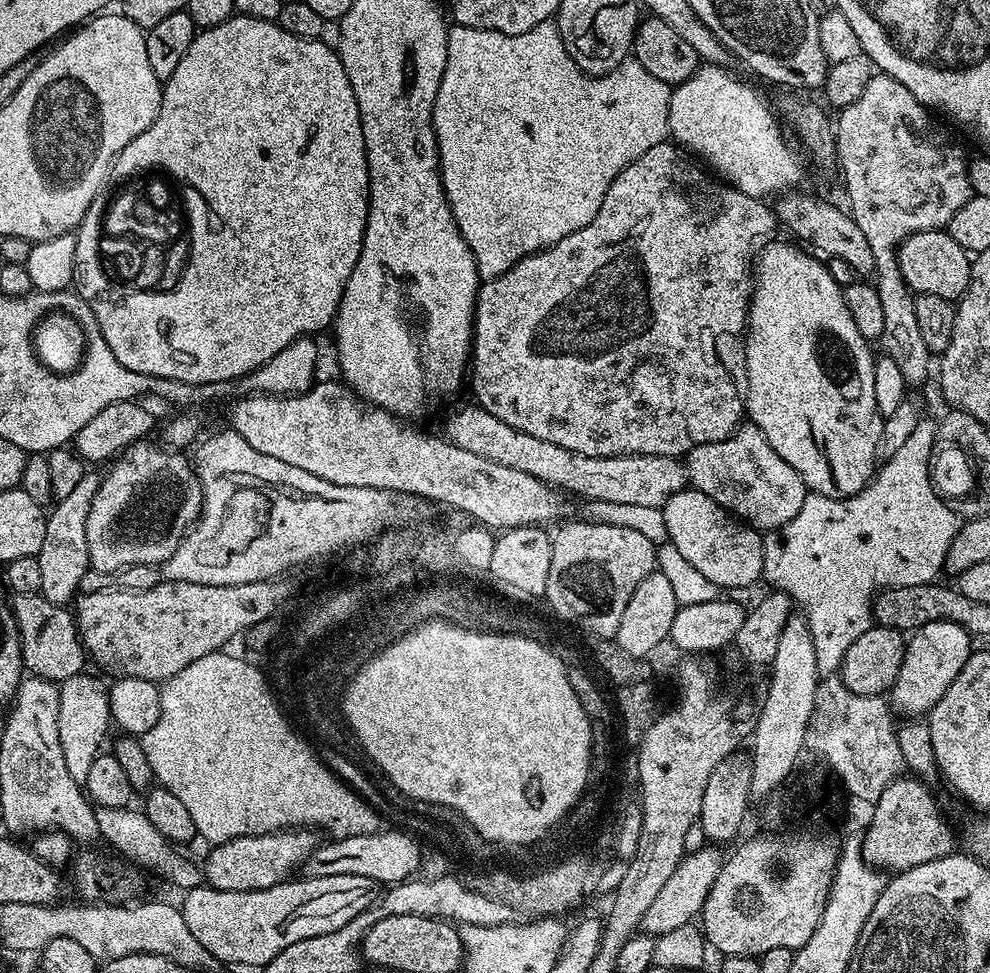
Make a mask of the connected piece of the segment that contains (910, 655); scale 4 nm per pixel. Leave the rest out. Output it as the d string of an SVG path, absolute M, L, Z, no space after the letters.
M930 622L916 629L907 637L902 658L902 670L890 689L890 707L893 713L904 718L920 718L932 711L942 694L950 690L950 682L958 678L958 670L966 666L966 658L974 651L973 637L961 624L954 622Z

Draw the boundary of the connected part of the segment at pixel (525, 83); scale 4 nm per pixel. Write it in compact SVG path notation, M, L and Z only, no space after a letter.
M552 20L542 22L538 26L534 26L534 30L526 30L526 34L518 34L511 36L510 34L502 34L494 30L486 30L485 28L467 28L461 24L449 27L448 29L448 69L444 71L442 82L438 86L438 94L436 101L432 107L432 125L436 131L436 145L440 151L440 177L444 183L444 193L448 199L450 210L456 219L458 230L462 234L462 238L468 243L468 248L474 254L476 259L476 269L480 271L484 280L494 280L501 276L506 270L510 270L522 258L532 256L535 252L540 252L544 248L551 248L553 244L558 243L562 238L566 238L570 234L574 234L574 230L582 230L582 226L586 226L594 218L594 214L598 214L598 210L602 206L602 202L606 198L606 190L610 190L610 186L614 182L614 178L618 178L618 174L627 164L633 164L642 154L646 154L646 150L650 150L650 146L658 146L665 143L669 139L668 119L670 118L670 98L672 97L672 88L666 82L662 82L662 78L654 78L654 74L650 74L646 70L646 66L642 66L635 58L623 60L622 63L610 70L607 76L587 76L581 68L574 62L574 58L570 58L570 54L566 50L566 46L562 42L560 32L556 28Z

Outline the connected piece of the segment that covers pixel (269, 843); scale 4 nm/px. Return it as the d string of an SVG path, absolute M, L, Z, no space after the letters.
M285 830L227 840L225 844L215 845L212 853L202 861L203 879L207 887L227 892L253 892L278 886L310 858L318 845L316 836L312 830Z

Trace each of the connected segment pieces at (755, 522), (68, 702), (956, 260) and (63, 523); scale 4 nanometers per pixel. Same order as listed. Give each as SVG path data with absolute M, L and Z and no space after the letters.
M741 423L724 440L703 444L689 452L686 471L688 484L695 491L714 498L726 511L761 533L786 526L802 510L806 489L802 478L798 478L798 470L778 455L778 450L766 442L766 434L754 423Z
M83 672L78 675L61 681L59 685L59 708L58 708L58 734L62 743L62 754L66 763L66 770L70 773L70 778L83 786L86 782L87 772L89 772L94 758L100 754L100 744L103 742L108 726L111 727L112 719L110 714L109 693L105 690L106 684L94 677L90 673Z
M935 228L925 232L911 232L901 242L896 257L902 270L902 278L913 293L938 294L942 298L956 302L968 289L972 277L970 253L958 246L958 242L954 242L947 230Z
M85 471L78 486L66 498L56 500L51 505L52 512L50 508L47 513L46 538L42 541L42 550L35 558L42 573L39 595L46 597L52 604L67 605L81 591L84 577L90 571L86 518L90 518L90 506L101 482L101 477L92 472L95 471Z

